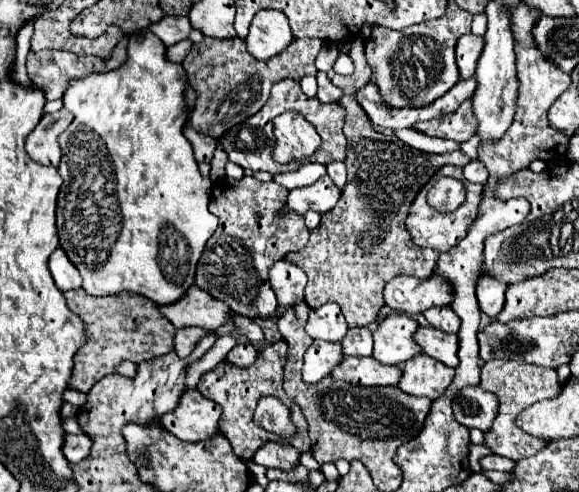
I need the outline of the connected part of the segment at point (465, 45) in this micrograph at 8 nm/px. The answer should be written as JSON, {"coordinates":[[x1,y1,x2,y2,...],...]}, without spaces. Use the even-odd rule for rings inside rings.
{"coordinates":[[473,33,463,35,455,45,455,61,459,67,459,79,469,79,475,75,475,65,483,49,483,37]]}

